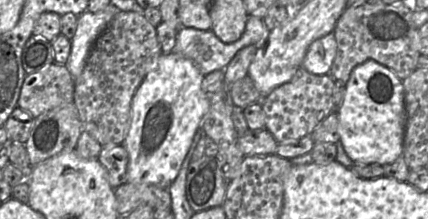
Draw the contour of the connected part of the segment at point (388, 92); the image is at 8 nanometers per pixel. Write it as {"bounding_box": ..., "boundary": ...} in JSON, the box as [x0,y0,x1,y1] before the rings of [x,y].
{"bounding_box":[335,60,406,165],"boundary":[[[374,60],[356,66],[346,82],[343,101],[335,110],[338,114],[340,141],[354,163],[387,165],[402,155],[406,124],[403,83],[391,69]]]}

